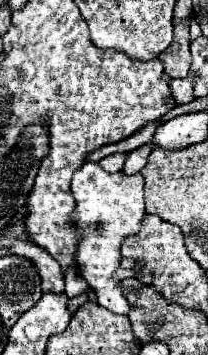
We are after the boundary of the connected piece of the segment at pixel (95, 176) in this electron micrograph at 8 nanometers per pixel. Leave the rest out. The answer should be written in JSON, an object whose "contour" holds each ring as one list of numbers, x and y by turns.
{"contour":[[83,163,83,167,73,175,71,195,75,199,73,225,81,233,75,253,75,263,97,295,97,303,117,315,129,313,129,301,121,291,121,281,115,279,115,271,123,261,121,245,127,235,135,235,141,229,145,217,143,203,143,177,125,173,107,173,99,163]]}

